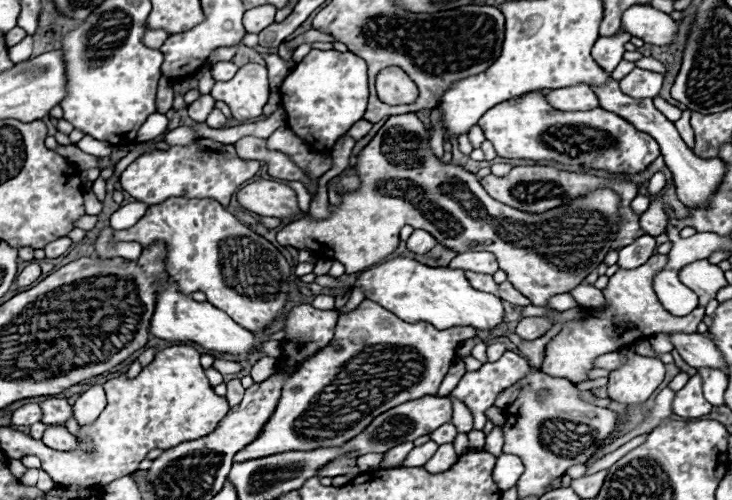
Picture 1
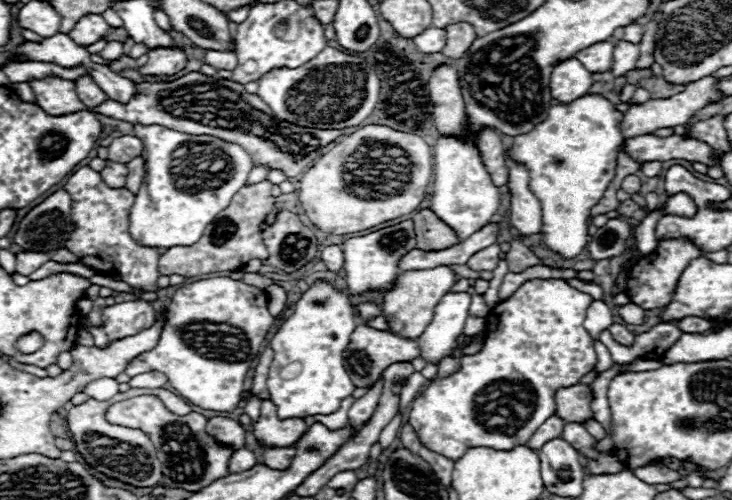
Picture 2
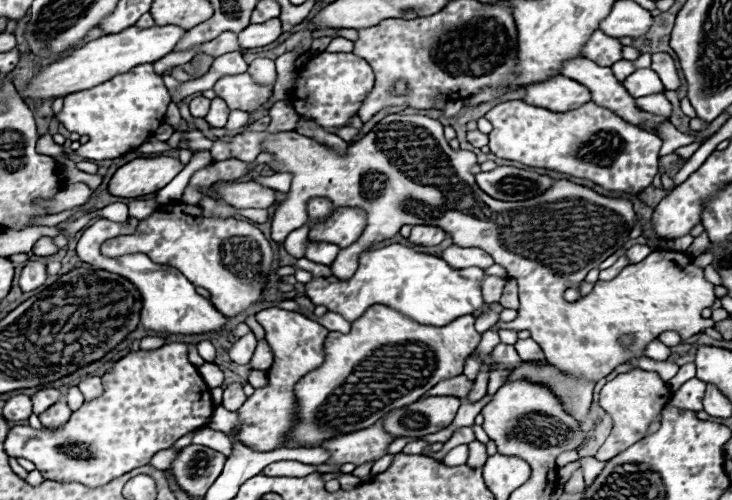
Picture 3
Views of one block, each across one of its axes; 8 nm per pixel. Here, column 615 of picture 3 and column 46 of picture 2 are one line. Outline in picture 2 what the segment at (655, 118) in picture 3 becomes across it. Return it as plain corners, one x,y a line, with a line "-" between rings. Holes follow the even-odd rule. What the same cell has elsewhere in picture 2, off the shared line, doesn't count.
50,74
48,78
42,80
28,80
28,84
34,90
36,104
52,116
62,116
78,110
86,110
86,106
80,102
74,84
70,80
58,78

